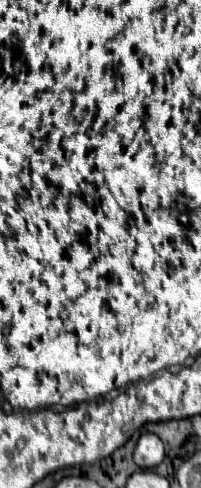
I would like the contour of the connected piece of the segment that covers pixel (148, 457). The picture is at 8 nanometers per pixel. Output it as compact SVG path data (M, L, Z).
M142 434L134 446L134 462L140 468L156 468L164 458L164 444L156 434Z

